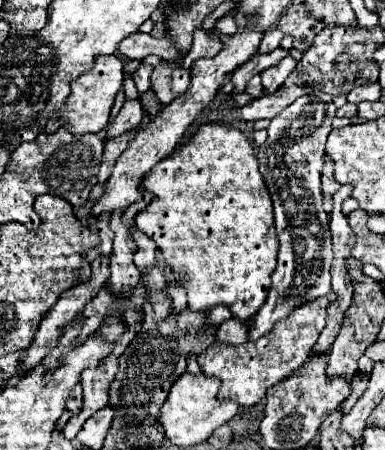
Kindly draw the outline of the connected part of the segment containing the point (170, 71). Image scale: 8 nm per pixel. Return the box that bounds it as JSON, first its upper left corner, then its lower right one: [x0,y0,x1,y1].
[151,61,191,105]

